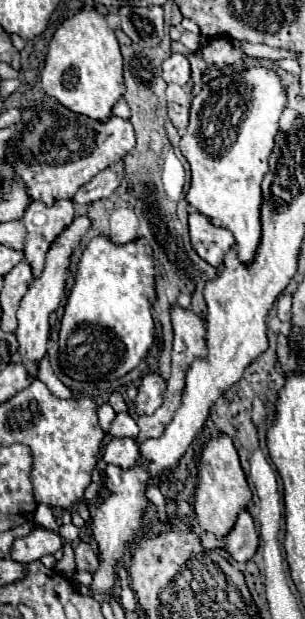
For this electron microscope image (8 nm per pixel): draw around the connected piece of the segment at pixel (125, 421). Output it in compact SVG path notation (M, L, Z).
M117 414L111 428L109 428L109 434L113 438L137 438L139 428L129 414Z

